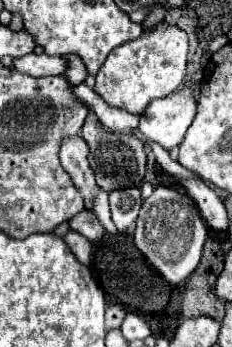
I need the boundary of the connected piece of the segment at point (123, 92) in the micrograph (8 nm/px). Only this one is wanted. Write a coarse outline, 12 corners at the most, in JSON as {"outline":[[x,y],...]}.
{"outline":[[158,22],[114,48],[94,90],[132,114],[176,92],[188,36]]}

